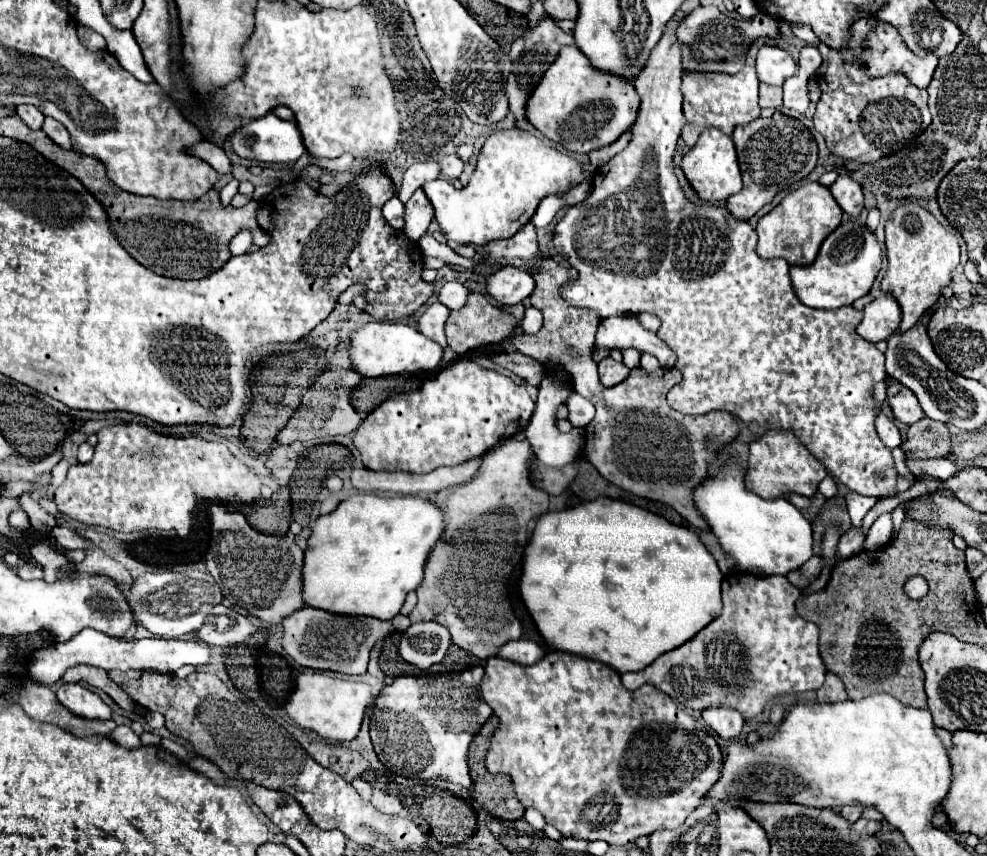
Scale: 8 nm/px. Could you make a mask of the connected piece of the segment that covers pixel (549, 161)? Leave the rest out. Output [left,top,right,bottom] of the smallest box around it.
[422,128,592,246]

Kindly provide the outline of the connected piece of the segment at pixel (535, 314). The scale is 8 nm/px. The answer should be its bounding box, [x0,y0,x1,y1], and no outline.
[520,306,542,334]

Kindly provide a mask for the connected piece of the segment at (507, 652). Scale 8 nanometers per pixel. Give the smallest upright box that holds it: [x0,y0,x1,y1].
[498,640,544,664]

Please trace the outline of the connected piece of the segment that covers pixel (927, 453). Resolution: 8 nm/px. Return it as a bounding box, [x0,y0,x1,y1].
[902,418,950,458]

